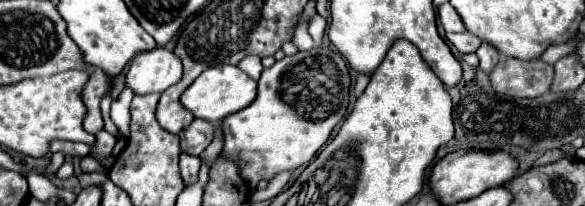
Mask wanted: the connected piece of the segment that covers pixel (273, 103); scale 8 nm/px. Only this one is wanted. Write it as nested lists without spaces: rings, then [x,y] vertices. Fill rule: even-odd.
[[[319,45],[311,51],[299,51],[293,57],[283,57],[273,67],[263,71],[253,105],[241,109],[241,113],[233,113],[233,117],[225,117],[225,121],[221,123],[221,155],[241,169],[241,177],[245,177],[251,189],[255,189],[261,179],[269,181],[281,171],[293,171],[299,165],[307,165],[315,157],[315,153],[327,143],[335,125],[345,117],[349,105],[349,85],[351,79],[345,59],[329,47]]]

